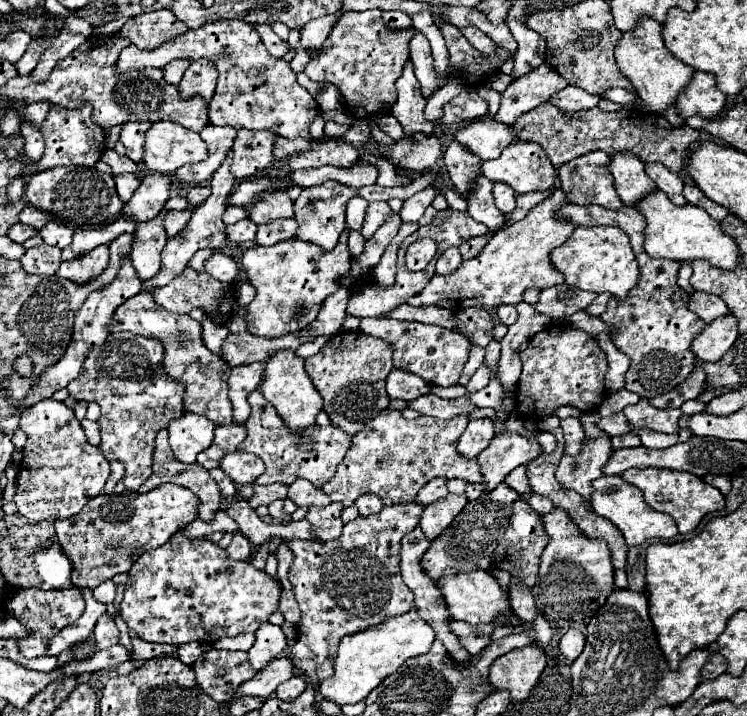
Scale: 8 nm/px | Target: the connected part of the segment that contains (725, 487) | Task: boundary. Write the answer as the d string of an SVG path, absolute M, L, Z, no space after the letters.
M705 475L703 481L713 485L713 487L717 487L723 495L727 495L729 489L731 489L731 479L727 475Z

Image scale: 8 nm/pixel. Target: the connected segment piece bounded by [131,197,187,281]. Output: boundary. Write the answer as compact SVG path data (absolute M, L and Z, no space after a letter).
M185 197L169 199L155 219L151 219L147 223L137 223L137 227L135 227L131 261L133 261L141 281L147 281L159 273L161 249L168 241L163 227L163 217L167 211L173 211L173 209L187 209L187 199Z

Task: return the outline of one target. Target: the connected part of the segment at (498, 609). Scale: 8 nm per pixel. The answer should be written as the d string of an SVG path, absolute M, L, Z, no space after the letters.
M471 571L463 575L451 575L451 579L443 579L443 583L437 583L437 587L447 601L447 609L451 617L459 621L467 621L471 625L479 625L479 623L493 625L501 615L507 615L511 611L507 591L503 591L499 581L489 571Z

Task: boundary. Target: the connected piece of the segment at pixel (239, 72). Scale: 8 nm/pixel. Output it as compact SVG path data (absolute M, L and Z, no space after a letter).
M223 19L205 23L199 29L187 29L171 41L161 43L155 49L139 49L137 45L127 45L115 63L115 71L141 71L145 67L163 69L173 59L207 59L215 63L218 79L215 93L209 102L209 121L213 125L231 125L245 129L267 129L281 137L311 137L309 125L319 113L317 103L311 99L309 91L303 89L293 69L285 59L275 59L261 45L261 37L253 25L239 19Z

